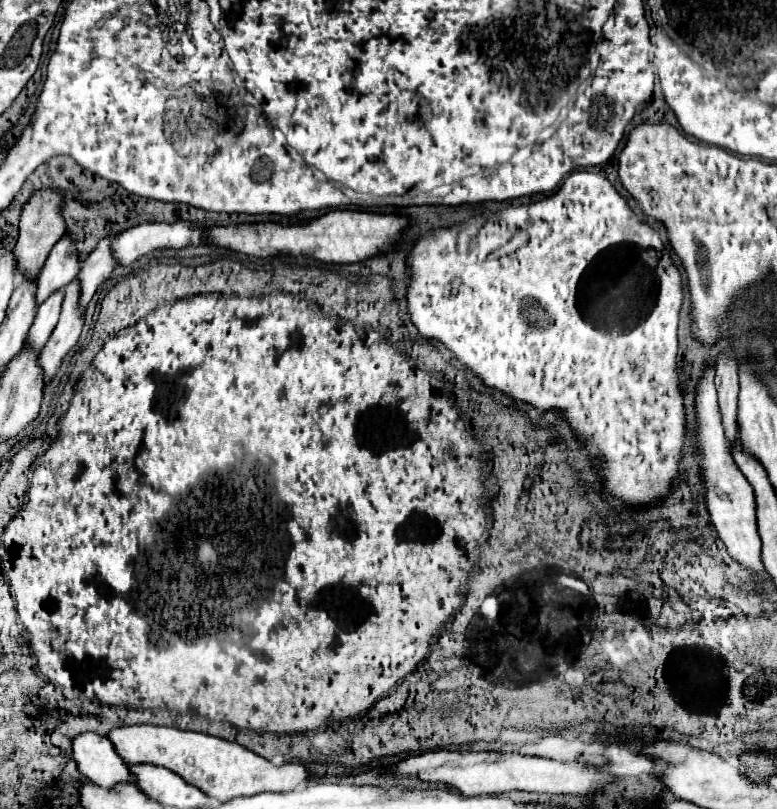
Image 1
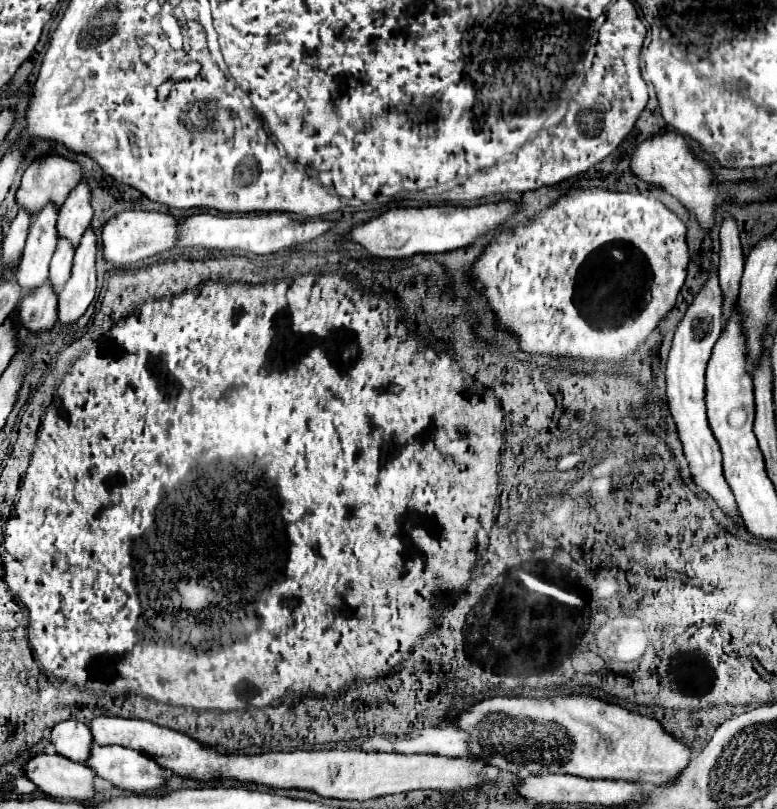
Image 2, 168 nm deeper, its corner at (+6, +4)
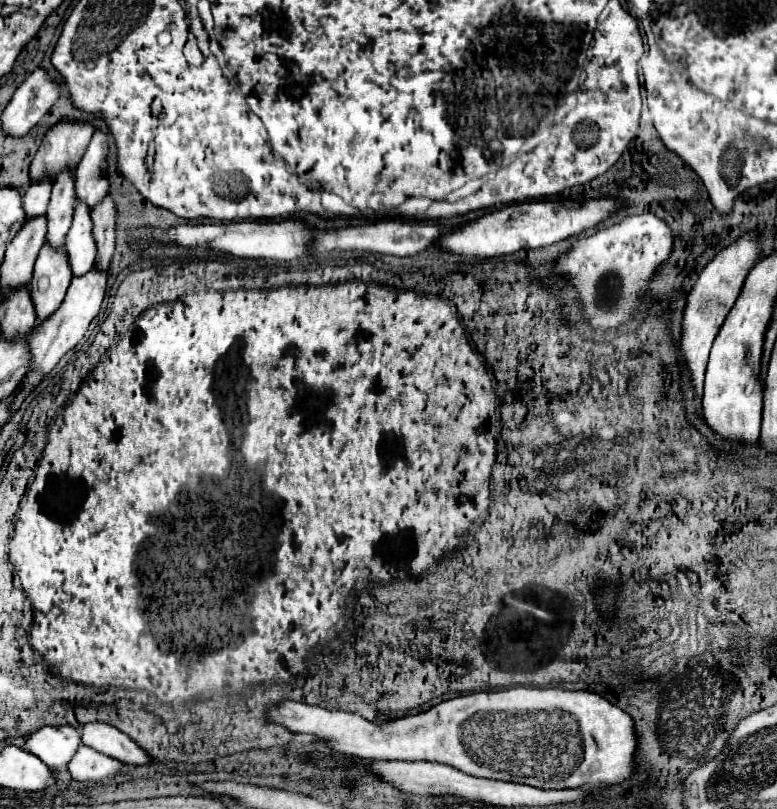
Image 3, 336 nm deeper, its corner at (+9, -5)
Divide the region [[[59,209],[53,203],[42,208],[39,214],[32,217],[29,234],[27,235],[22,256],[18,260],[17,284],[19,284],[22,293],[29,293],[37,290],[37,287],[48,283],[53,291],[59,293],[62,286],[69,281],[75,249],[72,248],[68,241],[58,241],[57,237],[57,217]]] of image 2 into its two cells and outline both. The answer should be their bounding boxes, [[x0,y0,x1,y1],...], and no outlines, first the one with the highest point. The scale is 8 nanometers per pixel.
[[16,203,59,294],[48,241,75,293]]

